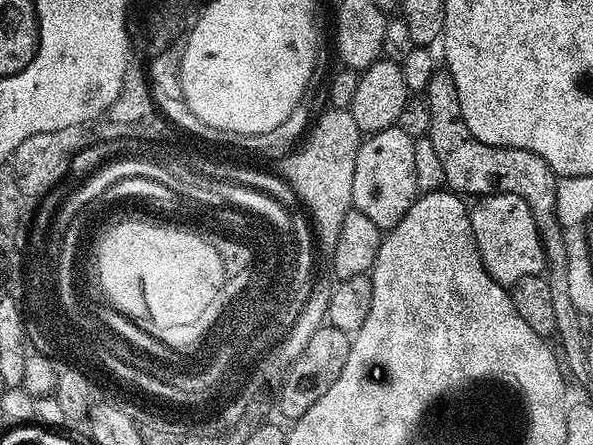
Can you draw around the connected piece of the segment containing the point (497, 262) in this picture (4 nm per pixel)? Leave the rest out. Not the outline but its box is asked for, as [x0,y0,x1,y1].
[469,194,538,288]

